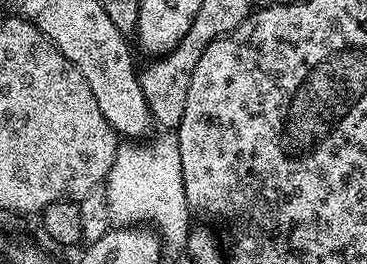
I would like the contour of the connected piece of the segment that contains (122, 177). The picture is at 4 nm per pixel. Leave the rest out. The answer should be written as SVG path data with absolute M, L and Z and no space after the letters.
M161 136L165 137L159 138L154 145L141 145L145 143L118 144L113 166L109 174L106 175L103 185L103 192L106 202L109 204L111 221L114 226L141 227L148 223L158 230L173 229L191 217L191 210L183 187L183 163L179 159L179 147L172 136Z

